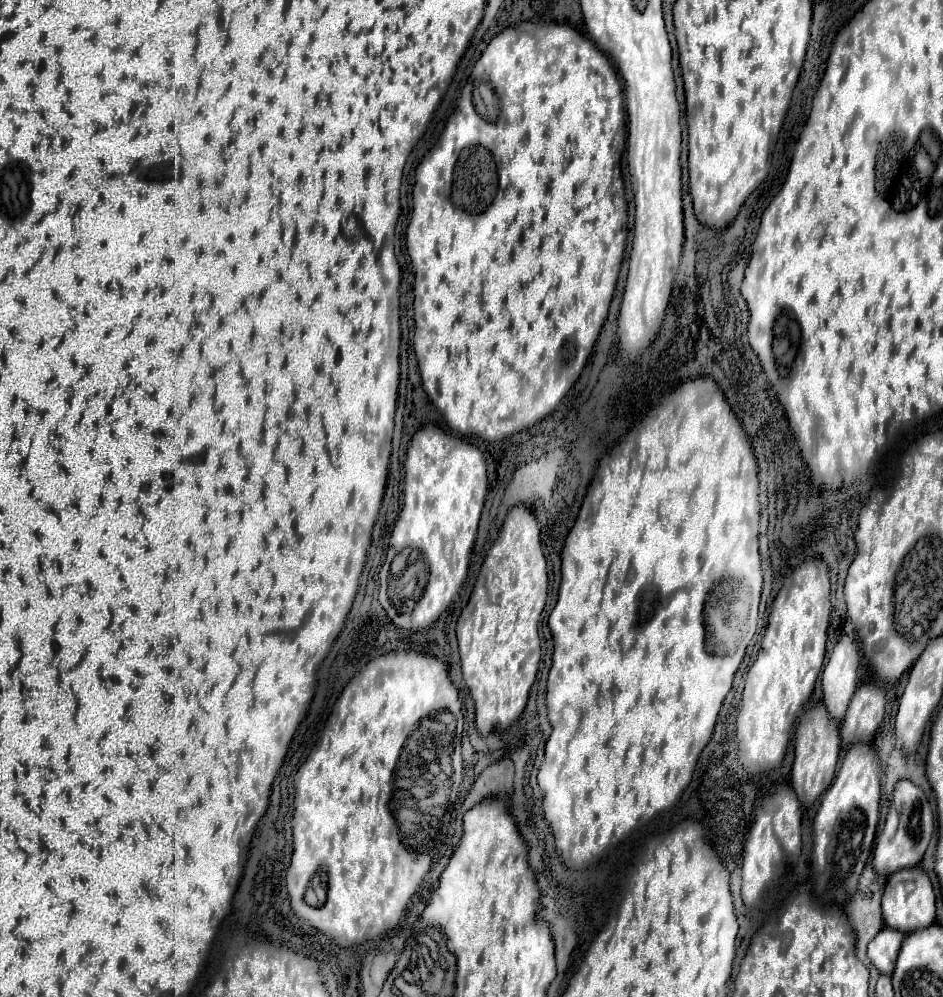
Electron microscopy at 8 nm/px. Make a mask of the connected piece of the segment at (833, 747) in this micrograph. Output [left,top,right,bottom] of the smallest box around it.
[792,704,840,808]

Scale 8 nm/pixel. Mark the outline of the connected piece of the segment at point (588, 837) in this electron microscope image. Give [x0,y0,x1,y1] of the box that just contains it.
[538,380,762,870]

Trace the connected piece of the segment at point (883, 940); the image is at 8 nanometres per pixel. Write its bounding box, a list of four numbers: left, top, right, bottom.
[868,928,904,974]

